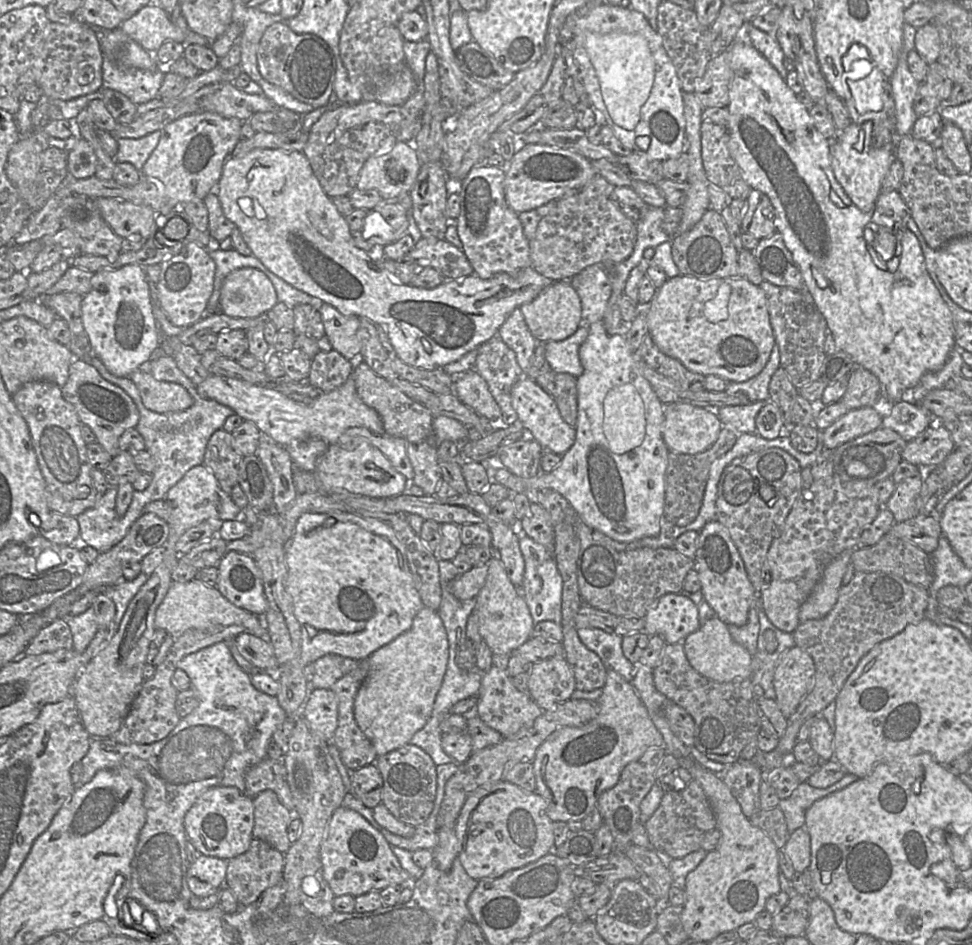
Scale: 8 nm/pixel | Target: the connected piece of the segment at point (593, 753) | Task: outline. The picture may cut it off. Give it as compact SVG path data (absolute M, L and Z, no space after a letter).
M607 669L606 682L604 687L602 688L602 694L597 700L597 704L598 714L594 719L590 720L580 727L562 727L556 730L540 745L532 761L536 784L535 792L541 795L547 801L547 816L550 818L550 820L552 820L552 822L583 820L597 805L597 801L600 795L604 791L614 787L617 784L620 774L626 765L628 765L632 761L639 759L650 748L664 747L664 739L649 717L647 708L641 701L637 691L630 682L626 681L621 675L619 675L612 669Z

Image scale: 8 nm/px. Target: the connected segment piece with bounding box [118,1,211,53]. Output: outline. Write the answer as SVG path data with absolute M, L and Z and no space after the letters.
M155 1L141 8L118 27L145 50L155 53L167 41L186 45L211 45L205 37L189 30L183 31L170 21L168 15Z

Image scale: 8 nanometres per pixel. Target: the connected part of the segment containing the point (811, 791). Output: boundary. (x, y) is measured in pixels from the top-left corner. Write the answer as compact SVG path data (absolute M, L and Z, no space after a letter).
M846 774L827 788L815 788L807 782L801 782L788 798L781 799L778 804L785 816L789 834L805 826L806 812L815 801L844 789L858 779L855 775Z

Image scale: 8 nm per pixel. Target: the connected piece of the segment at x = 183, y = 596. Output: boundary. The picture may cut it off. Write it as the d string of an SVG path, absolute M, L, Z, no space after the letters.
M199 579L186 583L172 581L162 603L156 610L155 630L165 630L174 638L192 629L203 630L214 626L240 625L246 632L261 639L268 639L268 630L265 624L265 614L255 615L229 602L216 587L209 587Z

